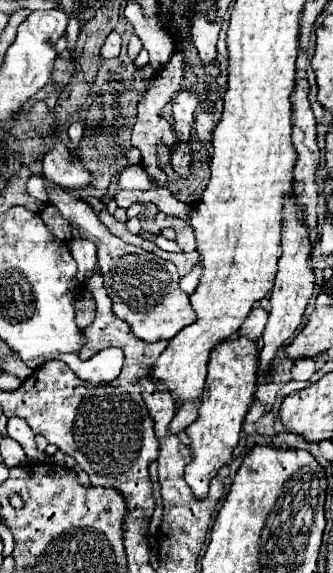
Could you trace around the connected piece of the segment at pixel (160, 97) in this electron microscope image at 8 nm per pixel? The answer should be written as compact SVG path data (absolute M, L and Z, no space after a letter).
M176 50L170 58L170 62L156 72L154 82L150 84L148 94L138 102L138 114L136 114L136 124L132 128L132 146L136 146L142 152L142 166L146 168L146 172L156 180L158 186L166 186L168 184L168 176L166 172L158 166L158 144L166 142L168 138L168 122L160 116L160 110L178 94L182 82L184 82L184 70L186 70L186 62L184 62L184 54L182 50Z

